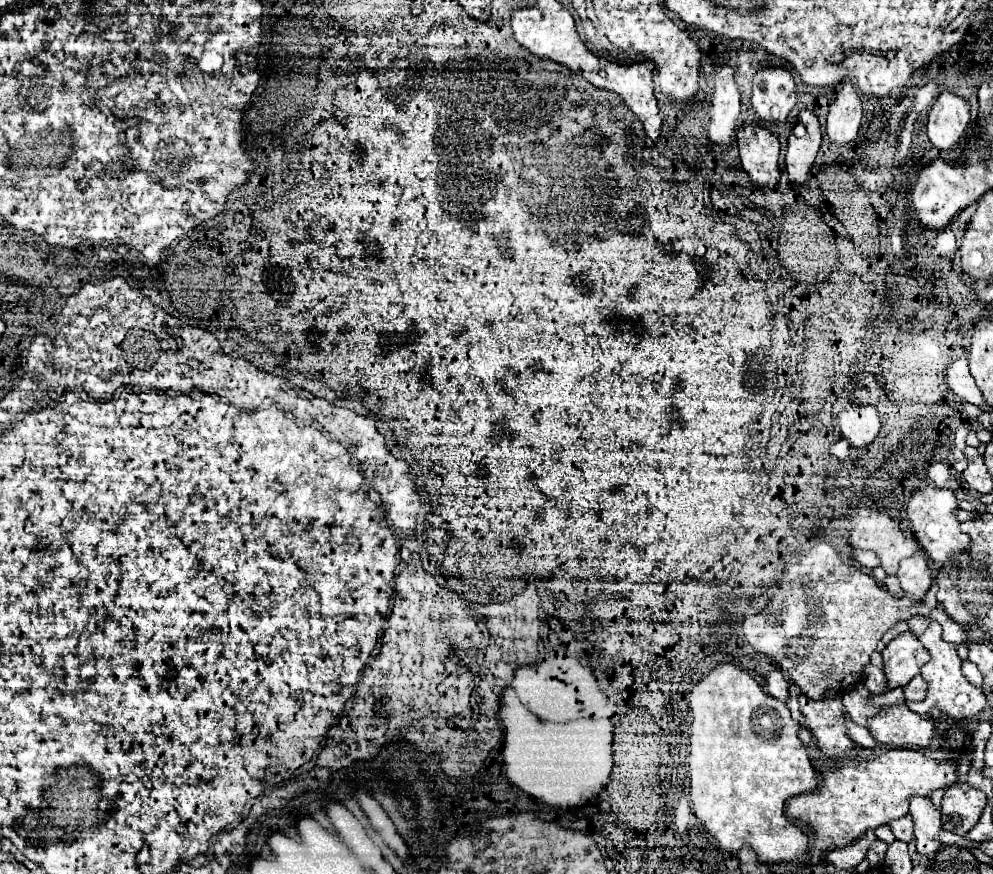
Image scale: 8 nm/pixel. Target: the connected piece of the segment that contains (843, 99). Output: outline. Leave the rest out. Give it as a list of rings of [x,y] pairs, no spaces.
[[[850,81],[844,83],[842,91],[836,95],[826,121],[826,133],[834,145],[852,145],[856,141],[862,123],[862,103]]]

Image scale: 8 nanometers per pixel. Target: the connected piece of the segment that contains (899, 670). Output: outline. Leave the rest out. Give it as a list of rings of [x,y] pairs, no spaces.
[[[910,631],[894,637],[886,649],[882,651],[884,657],[884,673],[888,679],[888,687],[904,687],[910,683],[912,677],[920,673],[920,667],[928,661],[930,653],[922,647],[916,635]]]

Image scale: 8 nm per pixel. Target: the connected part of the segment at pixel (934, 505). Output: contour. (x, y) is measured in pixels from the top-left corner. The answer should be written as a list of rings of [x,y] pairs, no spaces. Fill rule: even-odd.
[[[928,485],[928,487],[918,489],[912,495],[906,509],[908,509],[908,519],[912,523],[912,531],[916,535],[916,541],[928,553],[928,557],[940,565],[946,565],[946,563],[960,565],[958,557],[964,551],[970,553],[970,537],[960,531],[960,521],[956,517],[956,513],[958,513],[956,495],[948,489],[938,489],[938,487]]]

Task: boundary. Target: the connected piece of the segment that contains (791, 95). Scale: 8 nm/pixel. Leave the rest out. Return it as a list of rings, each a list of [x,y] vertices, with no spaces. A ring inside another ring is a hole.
[[[760,69],[754,75],[752,109],[760,123],[784,123],[796,105],[794,77],[786,69]]]

